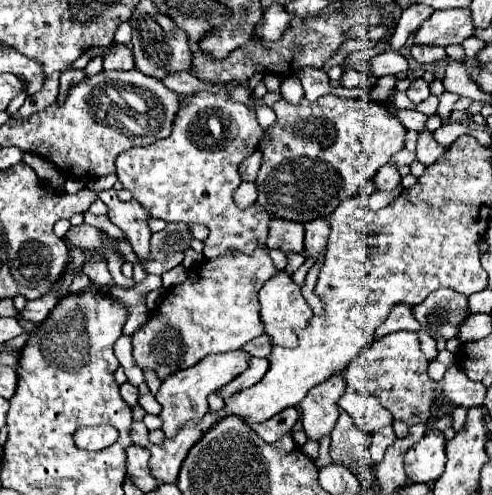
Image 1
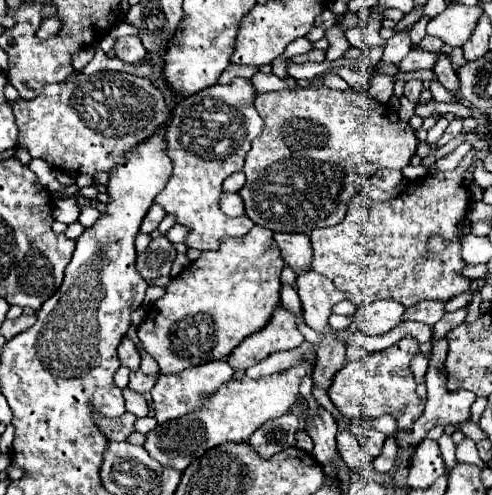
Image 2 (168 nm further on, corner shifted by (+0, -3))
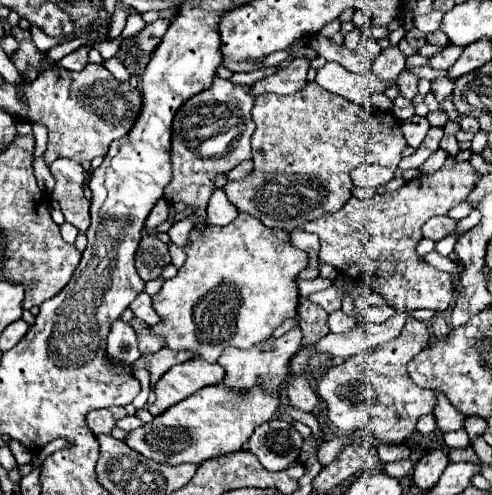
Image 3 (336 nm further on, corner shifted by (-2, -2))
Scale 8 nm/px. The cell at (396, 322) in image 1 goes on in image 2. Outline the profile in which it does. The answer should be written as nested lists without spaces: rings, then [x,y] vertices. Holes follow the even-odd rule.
[[[379,300],[369,304],[367,308],[359,308],[357,316],[361,320],[359,330],[371,336],[385,334],[401,322],[405,308],[395,300]]]

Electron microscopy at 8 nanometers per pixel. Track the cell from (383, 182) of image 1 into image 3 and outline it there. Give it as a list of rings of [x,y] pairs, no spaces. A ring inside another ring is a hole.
[[[361,165],[351,171],[351,177],[359,187],[379,187],[393,179],[393,171],[381,165]]]

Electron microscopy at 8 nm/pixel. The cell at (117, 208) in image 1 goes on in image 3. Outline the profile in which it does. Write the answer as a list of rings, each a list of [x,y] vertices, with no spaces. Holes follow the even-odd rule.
[[[161,199],[161,203],[157,203],[157,207],[153,207],[153,211],[149,213],[149,219],[145,221],[145,227],[155,229],[155,227],[159,227],[167,217],[169,217],[169,203],[167,203],[165,199]]]

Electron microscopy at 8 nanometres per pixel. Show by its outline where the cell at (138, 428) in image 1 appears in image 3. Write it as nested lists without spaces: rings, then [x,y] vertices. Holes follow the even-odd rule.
[[[111,407],[111,409],[97,409],[97,411],[91,411],[87,415],[87,425],[89,429],[99,435],[99,433],[105,433],[109,435],[111,429],[115,427],[115,421],[125,417],[127,411],[123,407]]]

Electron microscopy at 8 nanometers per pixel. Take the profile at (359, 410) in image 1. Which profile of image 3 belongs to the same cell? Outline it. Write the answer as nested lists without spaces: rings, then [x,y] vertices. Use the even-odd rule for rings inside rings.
[[[377,445],[377,453],[379,453],[379,459],[383,463],[393,463],[393,461],[399,461],[399,459],[409,459],[411,455],[411,449],[407,445]]]

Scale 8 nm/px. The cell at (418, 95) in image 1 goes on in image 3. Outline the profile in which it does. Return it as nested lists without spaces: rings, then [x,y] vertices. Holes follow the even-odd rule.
[[[403,71],[399,77],[397,77],[397,87],[399,87],[399,95],[405,97],[405,99],[413,99],[417,95],[417,81],[419,77],[409,73],[409,71]]]

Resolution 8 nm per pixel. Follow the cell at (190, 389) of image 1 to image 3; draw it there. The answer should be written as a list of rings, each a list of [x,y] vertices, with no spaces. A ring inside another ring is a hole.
[[[193,359],[173,365],[155,385],[155,401],[149,405],[149,413],[155,417],[193,395],[201,387],[217,385],[225,377],[225,371],[217,363],[205,363],[205,359]]]

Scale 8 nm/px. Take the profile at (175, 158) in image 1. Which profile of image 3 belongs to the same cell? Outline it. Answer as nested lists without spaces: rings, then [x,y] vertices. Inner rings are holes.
[[[213,79],[213,87],[187,99],[173,119],[171,133],[171,165],[173,181],[165,187],[169,203],[185,203],[195,207],[197,229],[205,225],[205,207],[213,193],[213,181],[219,173],[227,173],[241,161],[251,159],[251,135],[255,123],[251,119],[255,97],[247,85],[235,85],[227,79]]]

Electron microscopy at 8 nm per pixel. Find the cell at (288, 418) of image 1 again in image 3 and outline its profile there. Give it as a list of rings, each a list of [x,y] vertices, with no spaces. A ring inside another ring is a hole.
[[[273,419],[255,429],[247,443],[261,465],[269,471],[283,471],[297,461],[303,445],[301,433],[287,421]]]

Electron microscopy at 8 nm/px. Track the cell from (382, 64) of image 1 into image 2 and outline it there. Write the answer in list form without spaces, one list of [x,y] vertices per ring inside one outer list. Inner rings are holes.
[[[411,50],[405,56],[405,60],[401,60],[397,64],[397,68],[399,68],[399,72],[415,72],[415,70],[423,70],[423,68],[433,68],[435,58],[437,58],[437,54],[423,52],[423,50]]]

